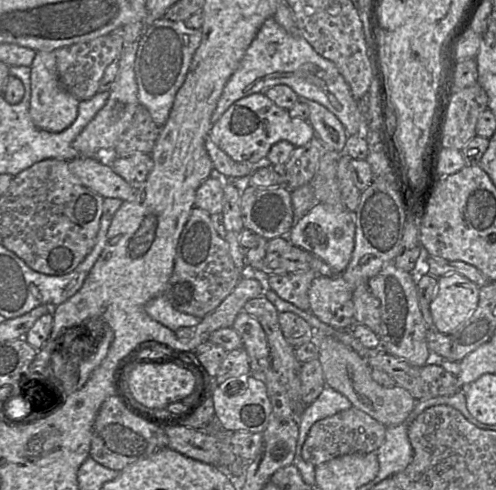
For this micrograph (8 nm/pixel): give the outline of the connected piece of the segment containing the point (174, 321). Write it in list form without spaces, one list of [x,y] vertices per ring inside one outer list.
[[[162,294],[147,303],[146,313],[155,321],[166,326],[173,332],[182,327],[196,327],[201,319],[176,310]]]

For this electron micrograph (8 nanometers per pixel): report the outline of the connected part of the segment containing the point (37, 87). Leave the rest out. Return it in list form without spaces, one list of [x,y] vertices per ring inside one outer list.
[[[36,51],[31,64],[31,98],[29,108],[34,124],[45,131],[62,131],[77,117],[79,101],[60,83],[55,51]]]

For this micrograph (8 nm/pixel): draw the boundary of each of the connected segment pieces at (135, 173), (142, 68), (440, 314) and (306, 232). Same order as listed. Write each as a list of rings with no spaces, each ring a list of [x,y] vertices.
[[[133,153],[126,157],[116,156],[111,167],[131,187],[138,189],[151,172],[153,160],[150,154]]]
[[[164,17],[157,19],[144,29],[134,64],[138,101],[147,108],[159,128],[166,123],[169,117],[175,96],[186,79],[201,39],[201,29],[192,29],[187,27],[184,21],[172,21]]]
[[[456,272],[439,277],[430,303],[433,329],[450,335],[460,327],[477,307],[479,288]]]
[[[317,203],[301,219],[295,222],[287,234],[289,242],[323,260],[334,273],[343,272],[354,248],[355,216],[347,208],[333,208]]]

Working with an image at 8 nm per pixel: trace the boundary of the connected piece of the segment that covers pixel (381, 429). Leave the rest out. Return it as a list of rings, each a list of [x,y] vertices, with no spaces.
[[[356,407],[315,422],[302,447],[303,460],[317,466],[333,458],[353,453],[375,452],[385,439],[386,426]]]

